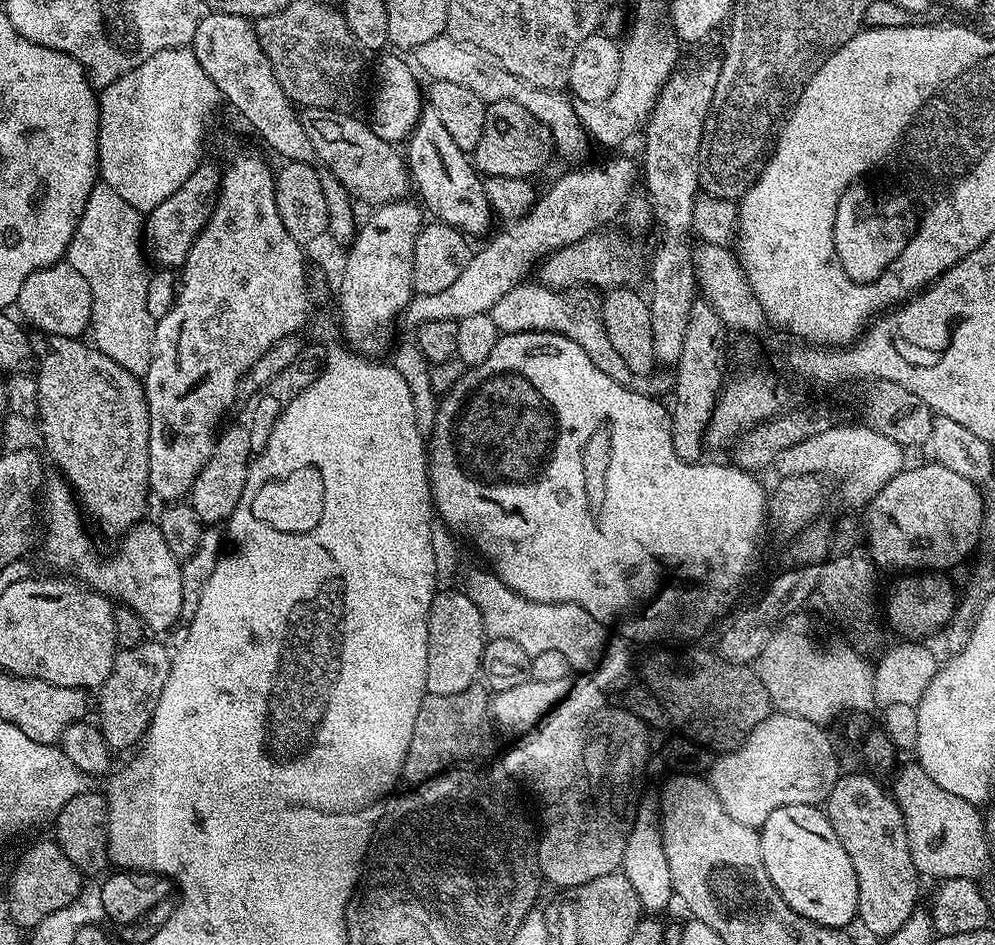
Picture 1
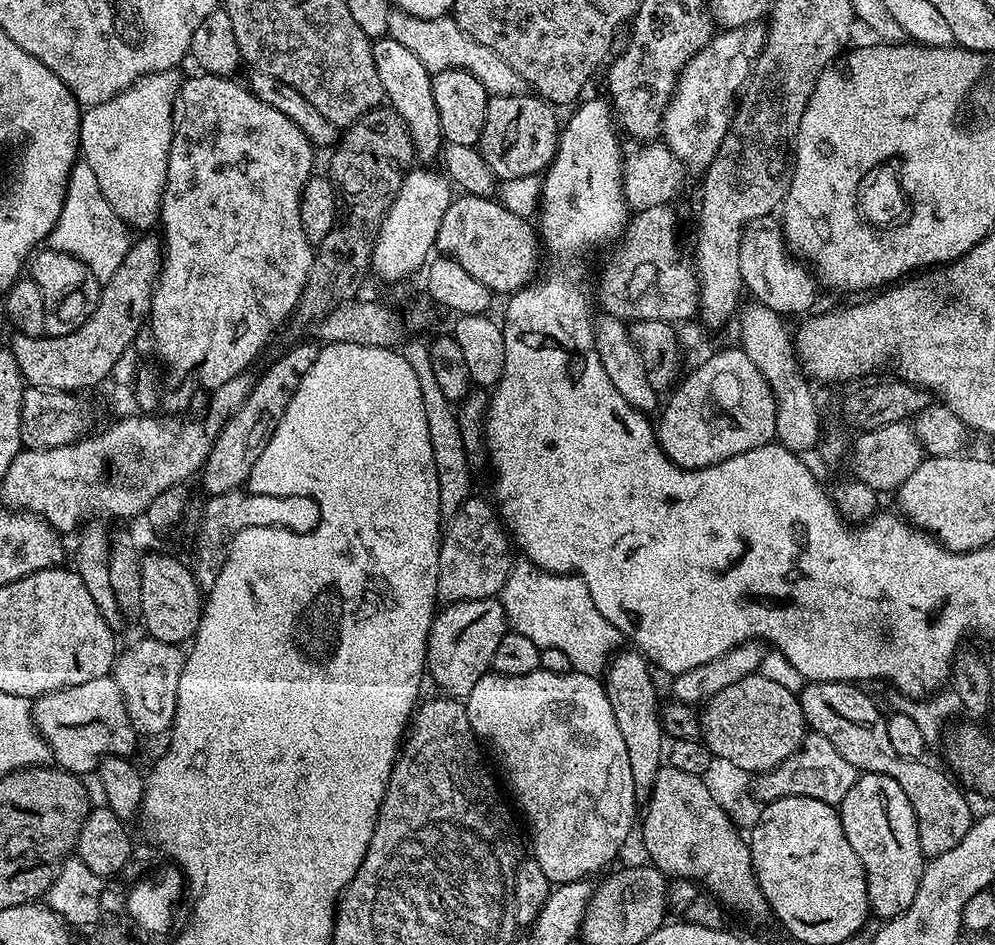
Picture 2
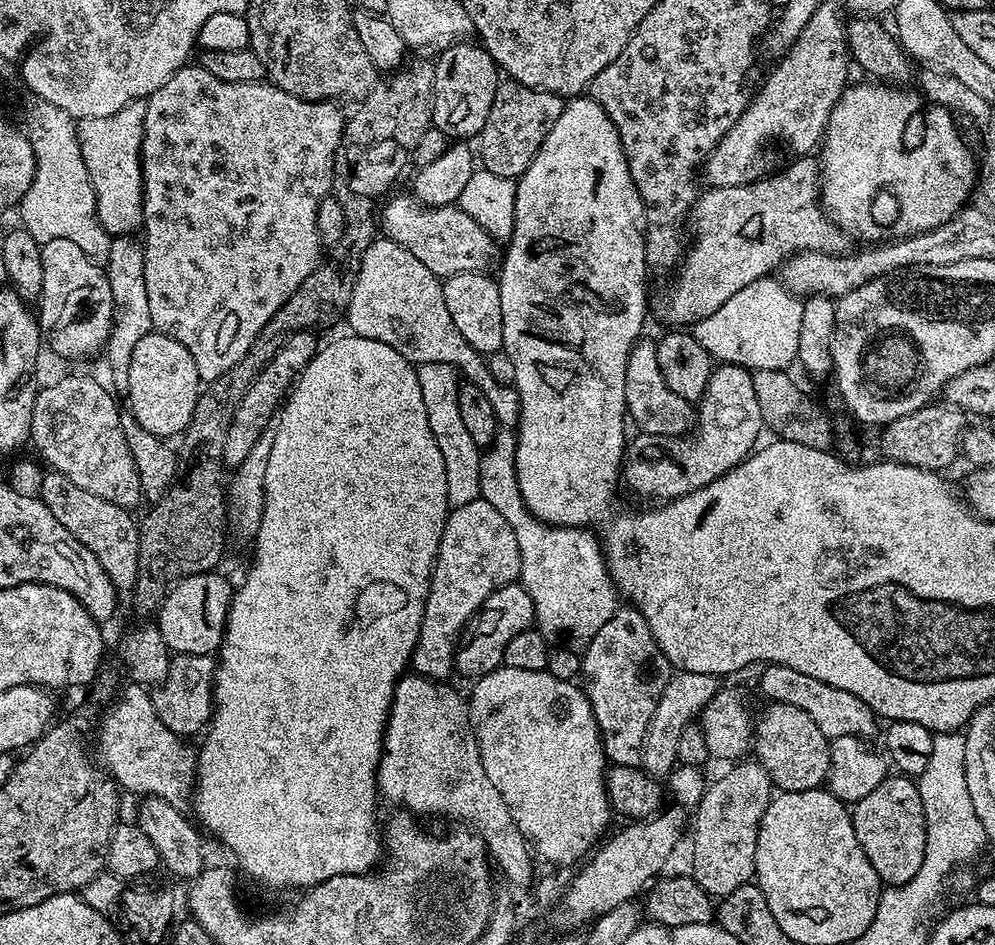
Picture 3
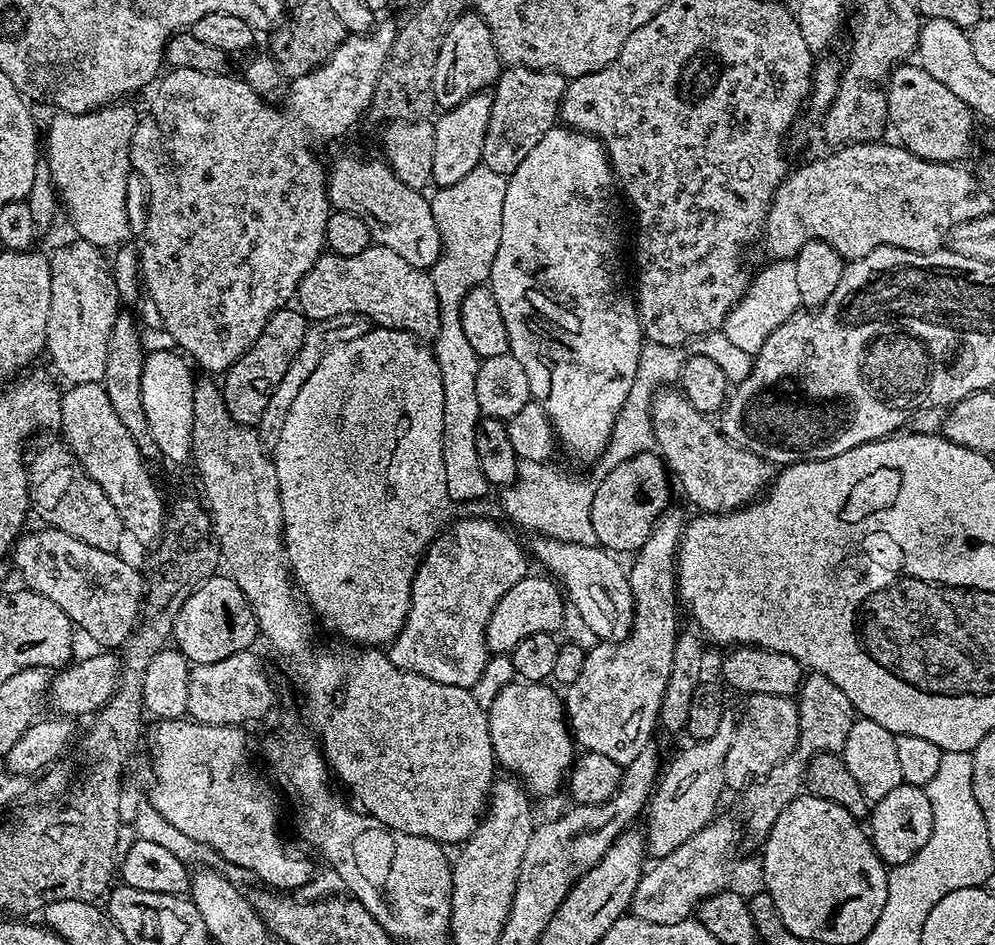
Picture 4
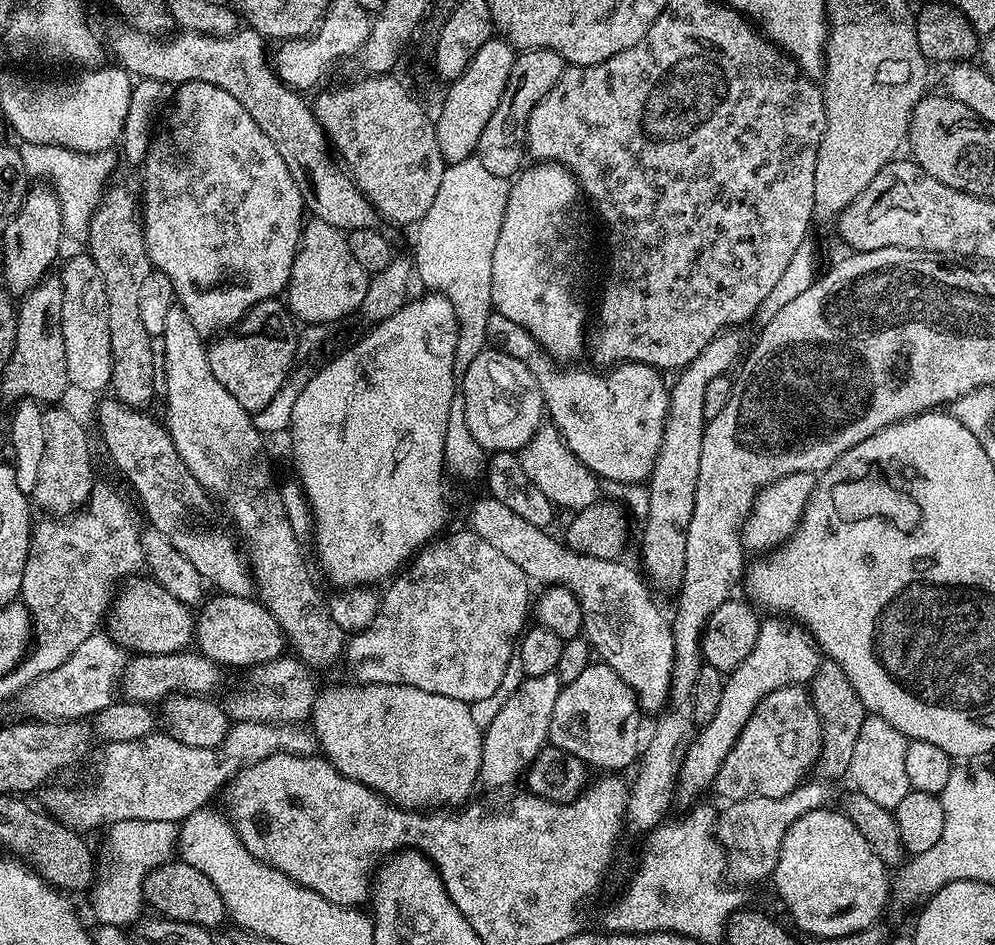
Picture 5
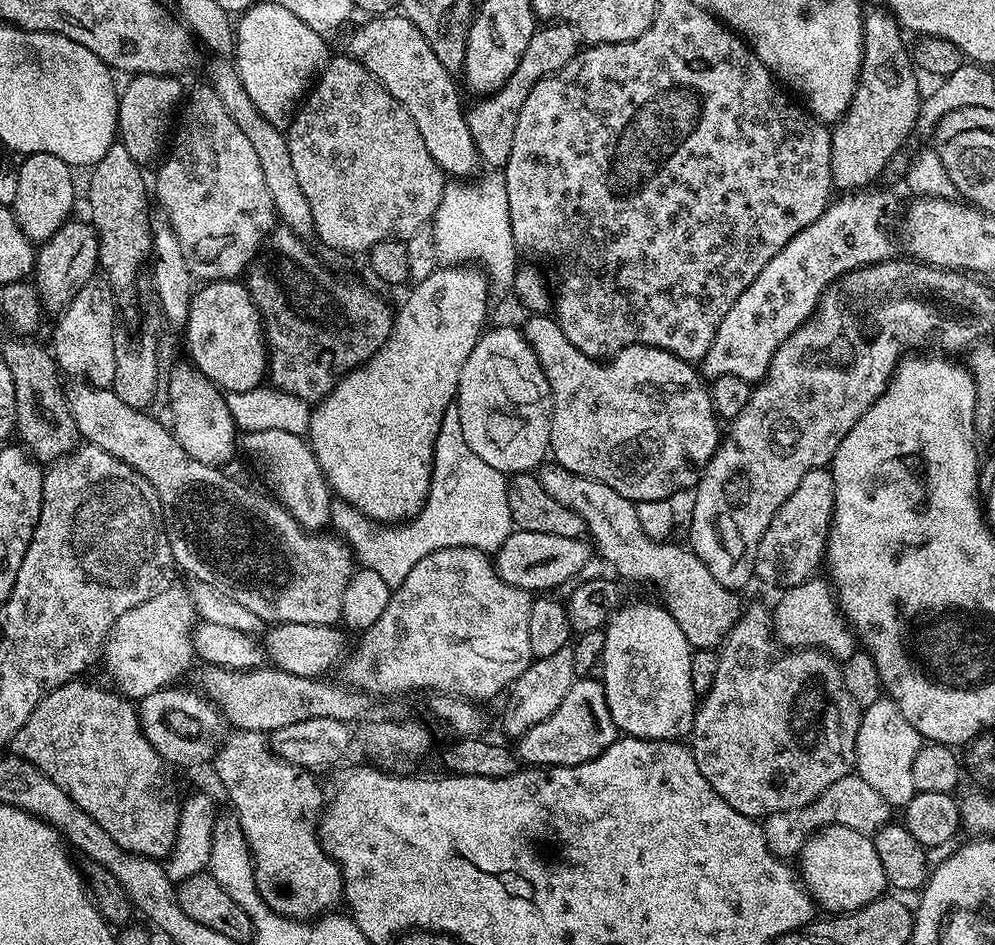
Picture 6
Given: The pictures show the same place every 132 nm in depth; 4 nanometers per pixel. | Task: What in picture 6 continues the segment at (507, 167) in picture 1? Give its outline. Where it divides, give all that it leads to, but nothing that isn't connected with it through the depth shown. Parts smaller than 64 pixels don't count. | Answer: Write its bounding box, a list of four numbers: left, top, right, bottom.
[467,22,578,169]

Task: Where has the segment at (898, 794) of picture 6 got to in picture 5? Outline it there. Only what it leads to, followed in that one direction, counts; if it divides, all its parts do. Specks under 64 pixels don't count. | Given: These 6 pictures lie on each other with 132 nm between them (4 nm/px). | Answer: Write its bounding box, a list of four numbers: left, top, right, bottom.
[848,715,910,810]

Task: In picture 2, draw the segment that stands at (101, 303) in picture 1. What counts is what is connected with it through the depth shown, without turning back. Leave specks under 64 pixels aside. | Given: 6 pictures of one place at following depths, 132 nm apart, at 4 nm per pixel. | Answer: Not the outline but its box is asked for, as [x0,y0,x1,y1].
[46,162,132,282]

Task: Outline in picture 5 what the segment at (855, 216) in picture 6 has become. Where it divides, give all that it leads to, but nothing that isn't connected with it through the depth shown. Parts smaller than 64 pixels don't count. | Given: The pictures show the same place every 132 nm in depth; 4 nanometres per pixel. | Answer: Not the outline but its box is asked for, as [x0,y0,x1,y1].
[640,330,746,589]

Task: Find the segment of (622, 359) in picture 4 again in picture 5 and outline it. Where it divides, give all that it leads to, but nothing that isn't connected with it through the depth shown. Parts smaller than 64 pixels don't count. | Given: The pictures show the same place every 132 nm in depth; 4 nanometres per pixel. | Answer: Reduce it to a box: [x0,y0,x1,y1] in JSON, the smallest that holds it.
[492,162,588,362]

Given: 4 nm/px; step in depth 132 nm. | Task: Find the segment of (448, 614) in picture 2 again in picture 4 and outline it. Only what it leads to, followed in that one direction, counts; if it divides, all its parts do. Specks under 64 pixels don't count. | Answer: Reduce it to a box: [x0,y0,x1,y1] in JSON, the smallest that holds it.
[484,576,565,654]

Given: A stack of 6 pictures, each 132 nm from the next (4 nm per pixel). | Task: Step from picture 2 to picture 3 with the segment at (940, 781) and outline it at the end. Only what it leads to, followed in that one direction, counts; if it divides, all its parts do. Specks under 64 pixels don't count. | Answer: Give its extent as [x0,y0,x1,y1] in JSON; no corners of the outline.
[760,664,878,741]

